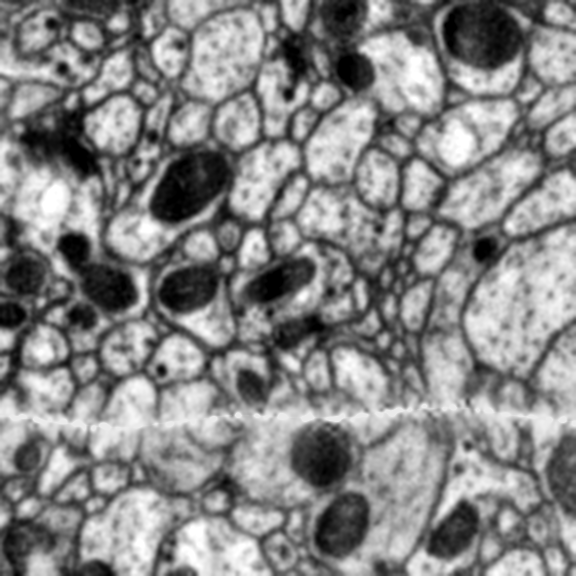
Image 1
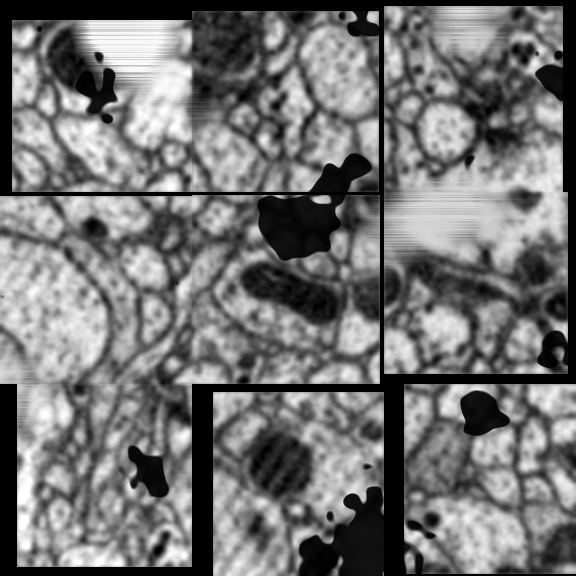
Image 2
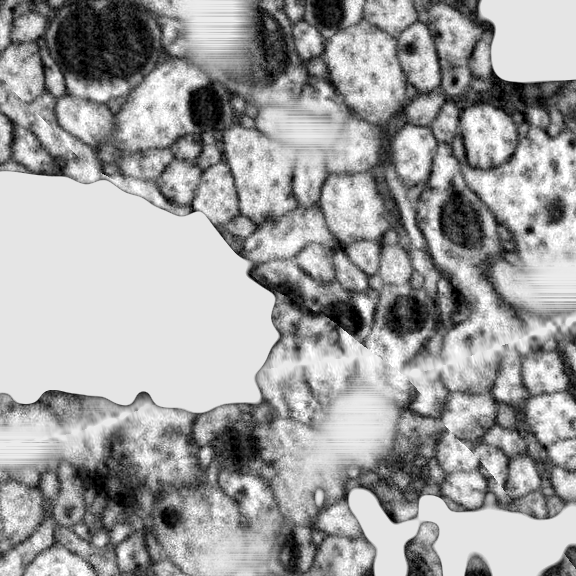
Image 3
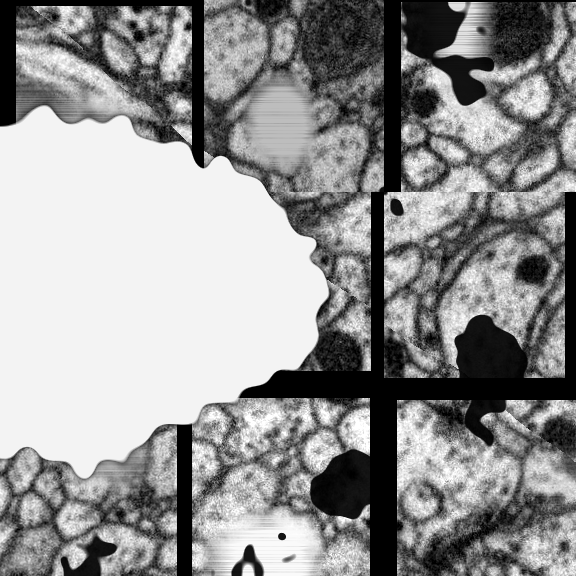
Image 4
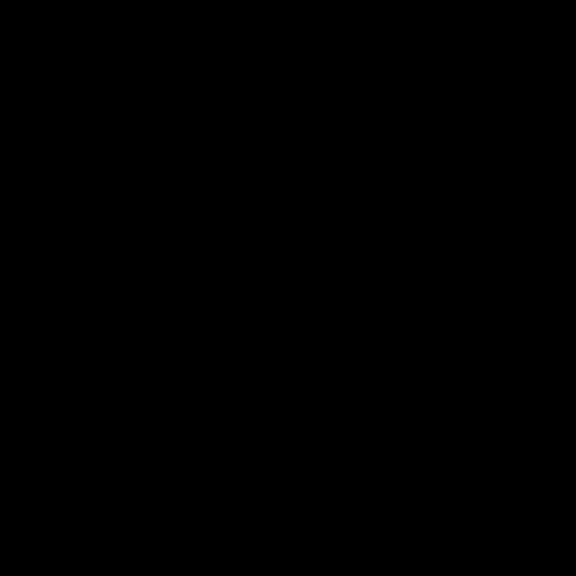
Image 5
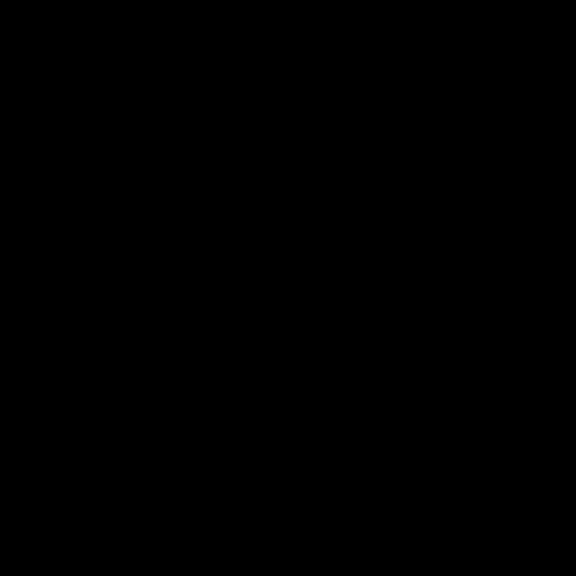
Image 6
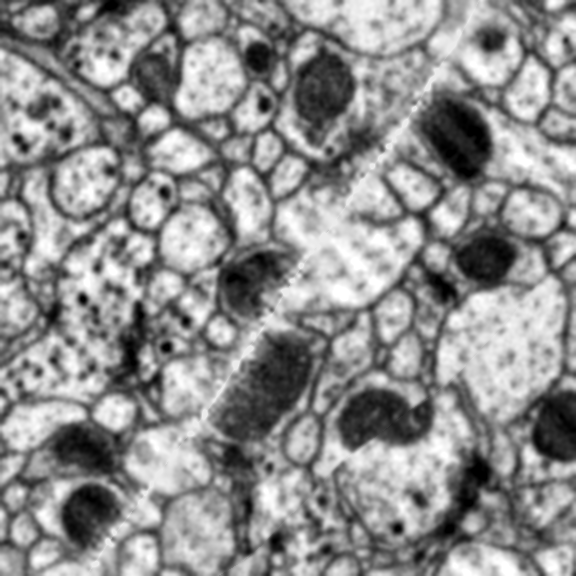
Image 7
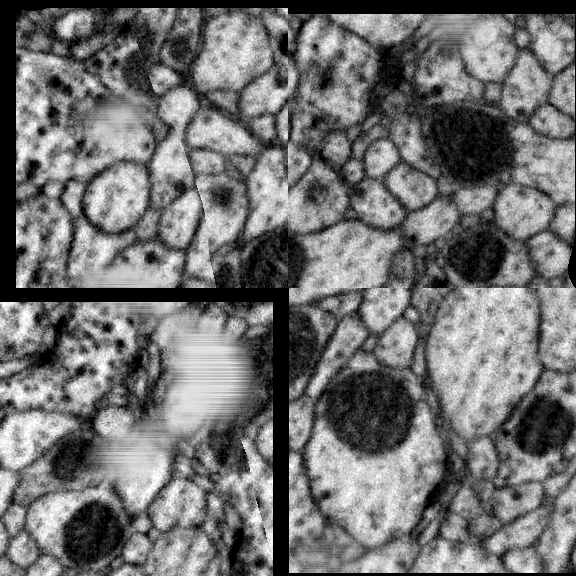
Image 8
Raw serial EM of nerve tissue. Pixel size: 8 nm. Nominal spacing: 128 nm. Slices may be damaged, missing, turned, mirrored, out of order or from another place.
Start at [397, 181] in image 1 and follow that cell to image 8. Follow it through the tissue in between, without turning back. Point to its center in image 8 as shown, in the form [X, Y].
[374, 203]

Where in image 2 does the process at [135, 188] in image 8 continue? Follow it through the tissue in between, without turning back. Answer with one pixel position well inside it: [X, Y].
[446, 131]

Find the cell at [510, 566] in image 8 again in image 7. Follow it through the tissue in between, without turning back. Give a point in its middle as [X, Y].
[558, 561]

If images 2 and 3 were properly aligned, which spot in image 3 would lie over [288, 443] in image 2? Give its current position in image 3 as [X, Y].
[245, 427]

